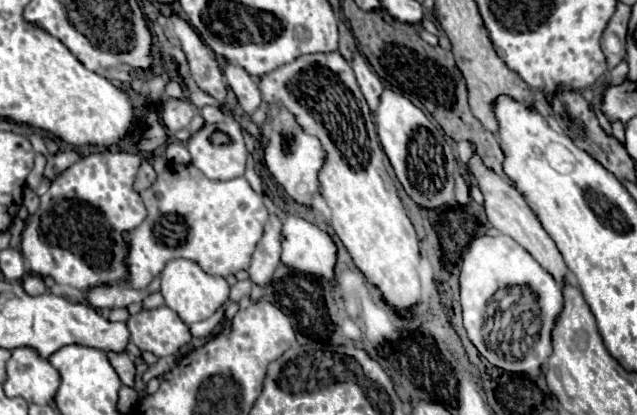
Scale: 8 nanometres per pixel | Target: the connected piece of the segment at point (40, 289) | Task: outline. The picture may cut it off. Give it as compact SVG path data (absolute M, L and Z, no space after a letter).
M28 274L28 276L24 276L22 286L24 286L24 290L26 290L30 296L38 296L38 294L44 294L44 292L46 292L46 284L44 284L44 280L42 280L40 276L36 276L36 274Z

